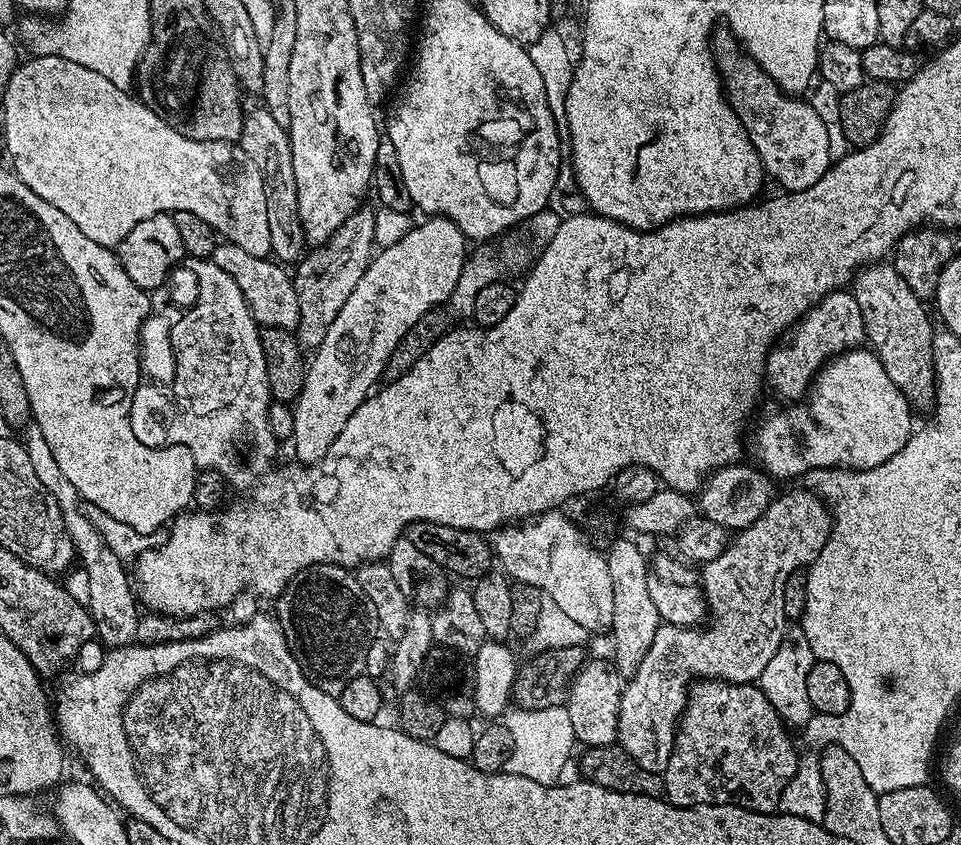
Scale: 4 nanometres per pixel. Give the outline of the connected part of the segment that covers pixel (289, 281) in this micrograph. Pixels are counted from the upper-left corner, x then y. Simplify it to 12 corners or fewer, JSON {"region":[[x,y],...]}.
{"region":[[217,243],[210,259],[242,290],[257,324],[295,329],[285,265]]}

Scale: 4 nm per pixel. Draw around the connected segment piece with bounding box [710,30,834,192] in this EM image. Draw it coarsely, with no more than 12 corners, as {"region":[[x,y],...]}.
{"region":[[731,32],[710,47],[728,105],[765,173],[788,192],[814,186],[832,136],[783,92]]}

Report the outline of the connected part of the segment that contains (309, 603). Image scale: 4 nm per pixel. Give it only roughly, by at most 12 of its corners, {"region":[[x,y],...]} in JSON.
{"region":[[311,564],[275,597],[304,677],[339,698],[382,621],[355,575]]}

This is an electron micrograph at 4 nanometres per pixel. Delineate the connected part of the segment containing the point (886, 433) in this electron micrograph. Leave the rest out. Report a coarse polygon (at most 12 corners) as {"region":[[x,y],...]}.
{"region":[[864,346],[832,357],[795,406],[762,417],[776,482],[873,468],[914,431]]}

